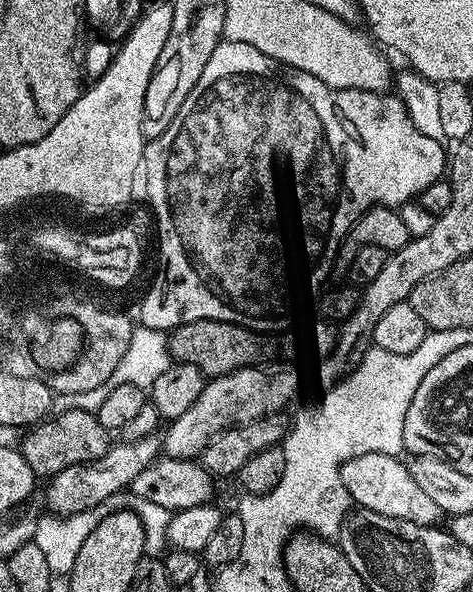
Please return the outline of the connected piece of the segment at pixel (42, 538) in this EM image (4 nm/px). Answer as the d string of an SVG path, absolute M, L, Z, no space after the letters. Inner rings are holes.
M128 489L117 490L115 493L107 496L106 500L101 501L95 508L85 509L83 512L75 513L67 518L59 518L57 515L43 514L38 517L38 524L34 534L33 543L44 553L49 561L55 576L67 576L74 567L75 558L79 554L83 541L95 530L100 520L113 515L116 511L135 510L144 524L144 555L146 557L160 557L166 549L166 528L172 518L172 513L152 503L151 500L145 500L143 497L135 496Z

